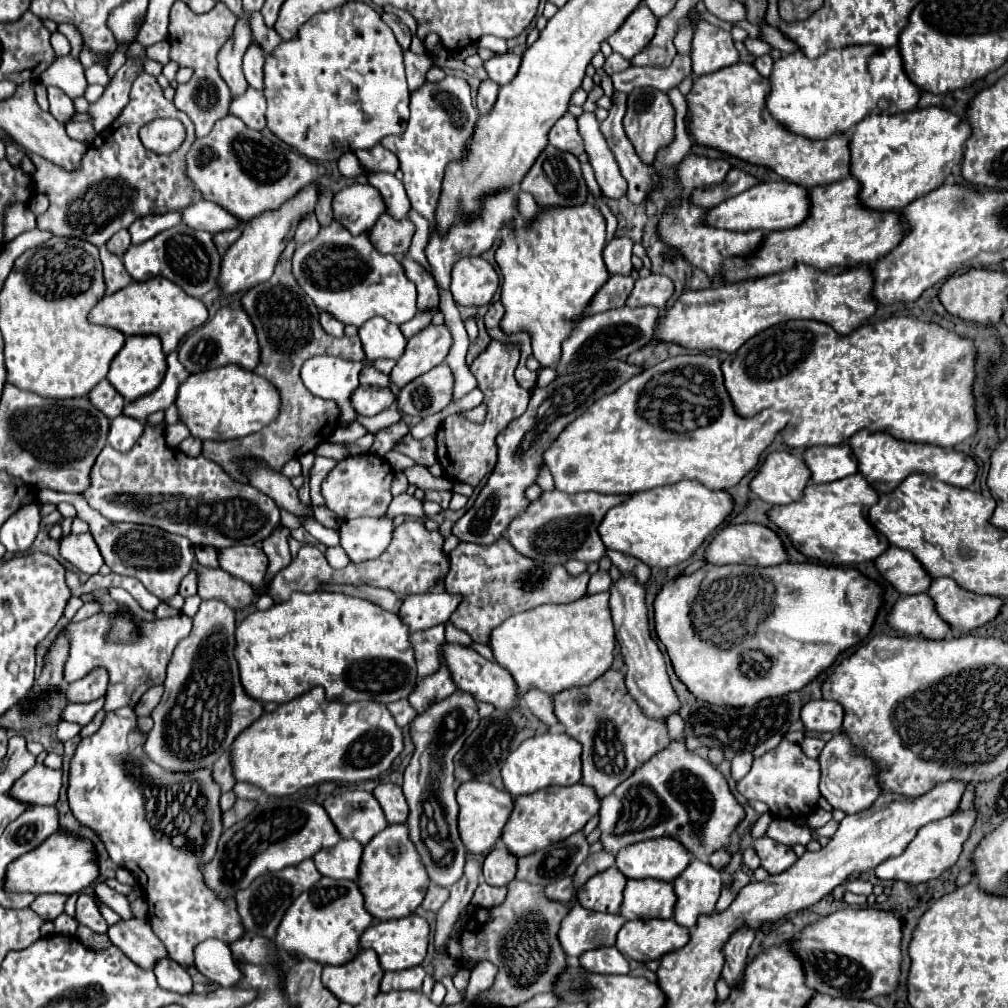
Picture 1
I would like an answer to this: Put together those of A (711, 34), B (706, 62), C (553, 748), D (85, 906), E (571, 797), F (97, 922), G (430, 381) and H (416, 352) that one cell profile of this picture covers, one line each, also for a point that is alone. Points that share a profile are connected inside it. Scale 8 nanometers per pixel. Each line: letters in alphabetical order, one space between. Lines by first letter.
A B
C
D F
E
G
H

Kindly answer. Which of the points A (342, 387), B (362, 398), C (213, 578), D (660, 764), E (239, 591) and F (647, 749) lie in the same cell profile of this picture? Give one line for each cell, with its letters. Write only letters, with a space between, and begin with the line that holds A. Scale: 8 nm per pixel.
A
B
C E
D
F

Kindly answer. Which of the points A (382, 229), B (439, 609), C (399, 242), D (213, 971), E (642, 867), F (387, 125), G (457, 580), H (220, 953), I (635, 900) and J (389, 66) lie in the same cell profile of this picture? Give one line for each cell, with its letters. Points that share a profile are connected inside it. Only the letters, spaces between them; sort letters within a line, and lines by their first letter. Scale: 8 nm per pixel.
A C
B
D H
E
F J
G
I

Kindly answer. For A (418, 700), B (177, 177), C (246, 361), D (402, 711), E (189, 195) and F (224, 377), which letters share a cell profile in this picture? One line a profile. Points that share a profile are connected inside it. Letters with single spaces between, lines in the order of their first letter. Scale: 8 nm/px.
A
B E
C
D
F

